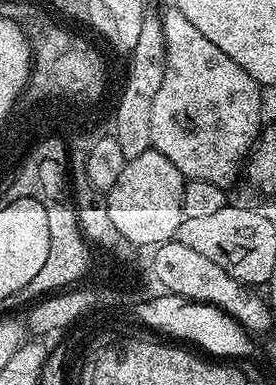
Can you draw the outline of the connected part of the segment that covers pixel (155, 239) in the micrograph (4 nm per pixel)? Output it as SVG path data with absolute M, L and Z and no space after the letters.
M150 148L136 159L127 160L117 184L106 193L109 217L113 219L117 232L121 232L121 236L125 236L125 240L129 240L135 248L154 248L162 242L172 241L184 219L181 208L184 181L183 173L177 168L177 164L161 156L157 149Z

